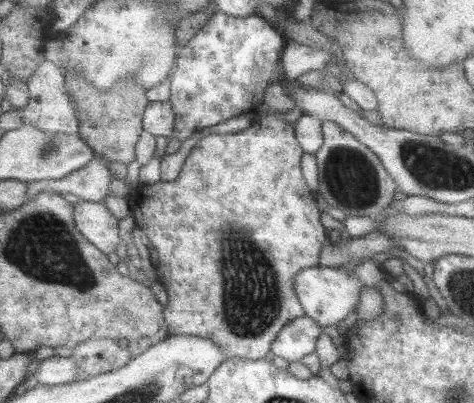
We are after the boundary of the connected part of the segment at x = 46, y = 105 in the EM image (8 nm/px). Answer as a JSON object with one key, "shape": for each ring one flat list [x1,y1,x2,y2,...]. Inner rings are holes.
{"shape":[[44,59,39,69,34,71,28,82,32,95,31,101,29,105,19,108,25,126,37,126,56,134,81,135,80,116,76,114,76,103,68,92,65,76,66,69,48,59]]}

